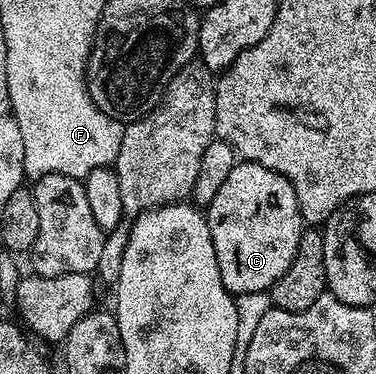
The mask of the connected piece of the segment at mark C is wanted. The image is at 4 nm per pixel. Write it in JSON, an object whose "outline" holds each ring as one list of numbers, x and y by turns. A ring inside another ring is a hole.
{"outline":[[234,162,227,181,210,201,207,218,211,229,211,241,215,245,215,257,219,261,219,273,223,285,233,296,256,291,269,291,273,284,287,273,295,253,299,249,303,220,301,206,297,204,295,189,279,173,258,163]]}

